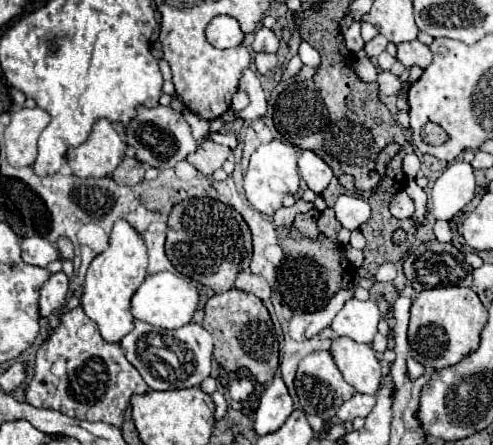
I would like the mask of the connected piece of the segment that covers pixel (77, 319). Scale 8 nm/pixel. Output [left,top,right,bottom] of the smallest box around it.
[24,306,148,428]

